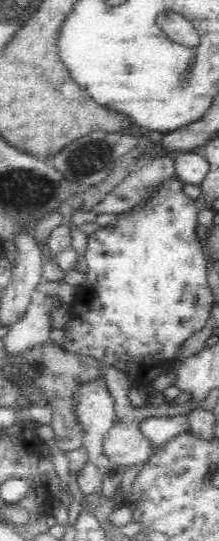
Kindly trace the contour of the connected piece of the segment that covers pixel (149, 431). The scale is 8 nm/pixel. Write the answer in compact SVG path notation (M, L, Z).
M185 414L172 416L152 416L140 423L140 430L150 442L151 448L156 449L175 435L187 432L190 429L185 422Z

